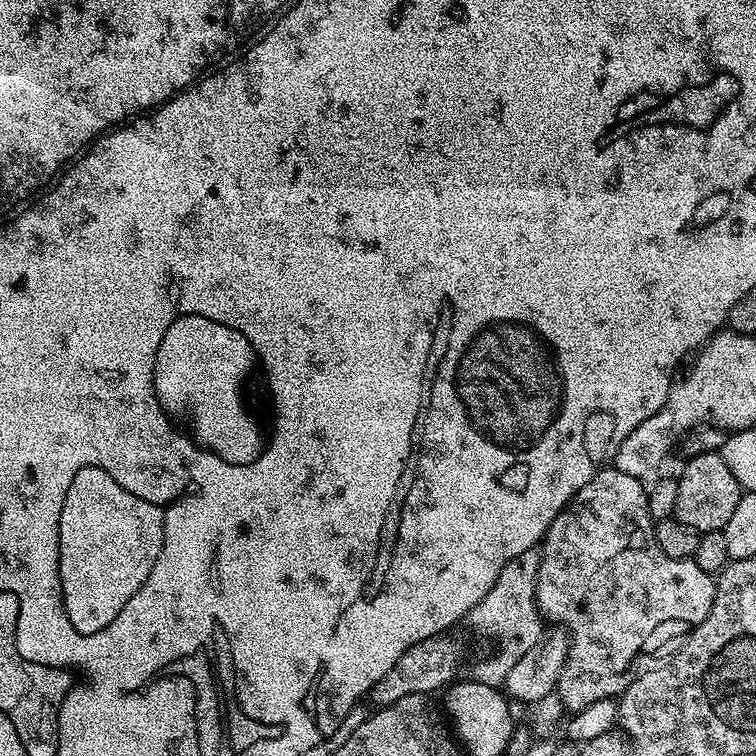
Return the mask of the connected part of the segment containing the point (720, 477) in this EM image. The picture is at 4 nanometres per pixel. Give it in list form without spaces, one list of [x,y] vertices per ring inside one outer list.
[[[707,452],[691,457],[681,472],[678,472],[678,498],[674,502],[674,519],[682,526],[690,526],[695,532],[723,532],[726,522],[734,515],[742,489],[738,478],[730,474],[730,466],[719,452]]]

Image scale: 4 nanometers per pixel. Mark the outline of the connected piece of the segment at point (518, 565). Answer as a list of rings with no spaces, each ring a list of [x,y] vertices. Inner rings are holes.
[[[539,547],[526,550],[526,554],[518,554],[518,558],[510,558],[506,566],[502,566],[502,574],[498,574],[498,582],[490,586],[490,594],[474,606],[466,617],[469,624],[480,636],[493,636],[500,645],[493,656],[488,656],[476,668],[475,679],[487,682],[503,682],[506,674],[510,674],[514,662],[538,642],[538,638],[544,633],[546,621],[536,606],[536,579],[538,578],[538,566],[540,565]]]

